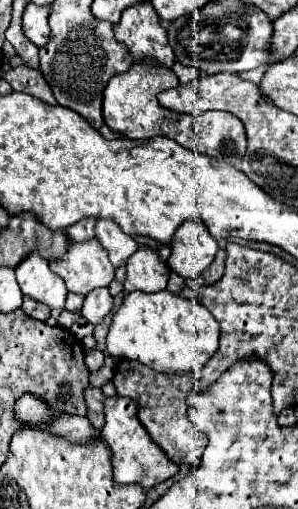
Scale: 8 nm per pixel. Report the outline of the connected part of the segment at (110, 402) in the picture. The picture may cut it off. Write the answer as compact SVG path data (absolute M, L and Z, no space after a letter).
M106 396L104 398L104 414L106 414L106 424L104 428L100 430L100 436L102 440L108 444L110 452L112 452L112 466L114 466L114 480L120 482L120 484L140 484L142 488L150 490L152 486L168 480L170 476L174 476L178 472L178 466L174 466L166 456L164 452L160 452L160 448L156 448L156 444L152 444L152 438L148 436L148 432L144 430L144 426L140 424L138 416L138 406L132 398L126 398L126 396Z

